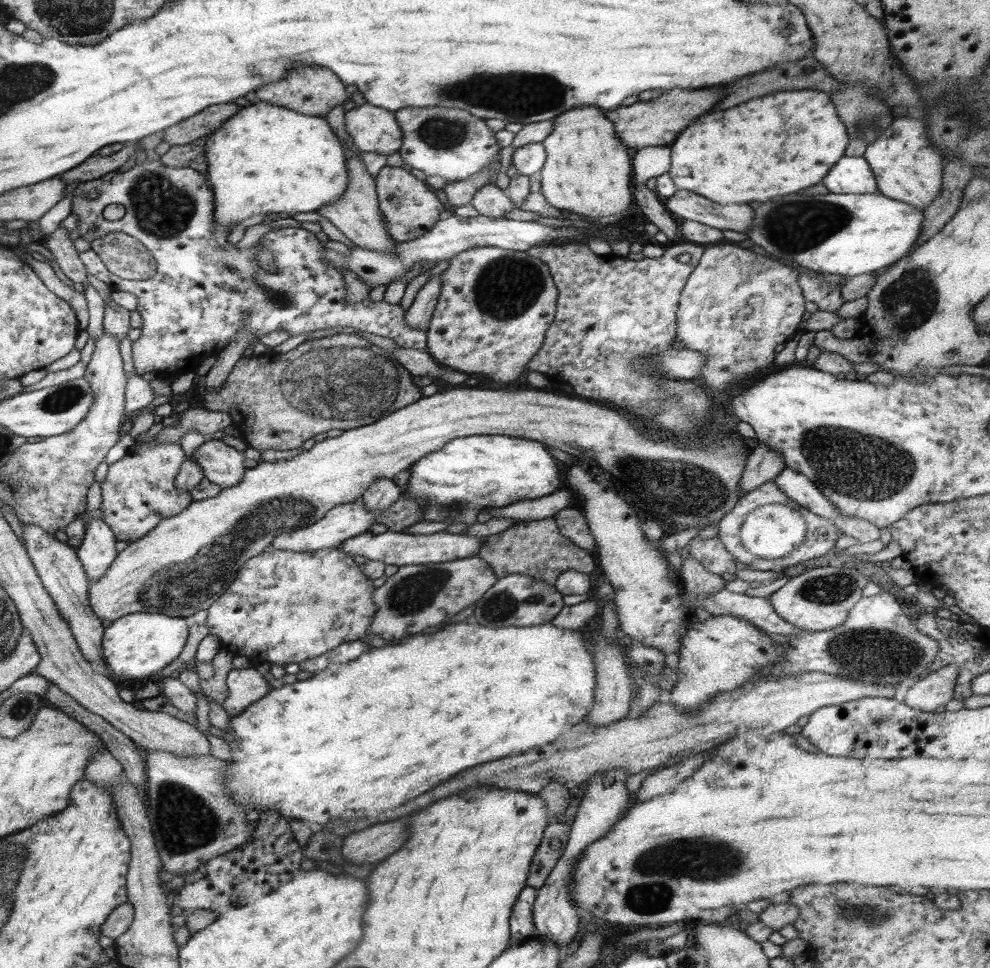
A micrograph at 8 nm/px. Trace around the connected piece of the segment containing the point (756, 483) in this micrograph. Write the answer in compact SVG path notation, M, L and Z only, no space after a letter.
M751 442L751 452L747 456L745 470L741 474L739 484L747 494L749 490L755 490L769 480L775 480L777 474L781 474L785 468L787 466L779 450L759 442Z

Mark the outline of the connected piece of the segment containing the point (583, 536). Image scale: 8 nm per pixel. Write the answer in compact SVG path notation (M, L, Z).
M565 508L561 512L557 512L553 516L559 532L563 536L567 536L573 544L577 544L579 548L587 550L589 554L595 552L597 544L595 544L595 538L593 534L589 532L589 526L587 526L587 520L583 518L583 512L581 510L573 510L573 508Z

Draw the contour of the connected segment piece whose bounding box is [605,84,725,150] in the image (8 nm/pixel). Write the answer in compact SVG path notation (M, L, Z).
M725 84L713 86L713 88L691 88L691 90L667 90L665 94L657 96L649 102L637 102L631 106L621 106L619 110L609 112L607 120L613 122L615 134L627 148L645 148L645 146L671 146L675 138L691 124L693 118L705 114L715 102L719 102L725 96Z

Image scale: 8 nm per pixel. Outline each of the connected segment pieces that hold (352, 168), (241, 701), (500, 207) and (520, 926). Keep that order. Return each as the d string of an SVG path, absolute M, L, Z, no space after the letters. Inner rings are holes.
M345 148L347 160L349 160L349 188L345 188L341 200L325 206L319 210L319 214L329 220L347 240L351 240L357 248L363 250L371 250L371 252L379 252L379 254L395 254L395 246L397 242L393 240L393 236L389 234L385 216L381 212L379 206L379 196L377 196L377 186L375 186L375 178L371 178L365 172L365 166L355 158L353 152L349 152Z
M255 666L245 670L239 670L239 668L229 670L225 676L225 686L227 686L227 696L221 706L229 714L229 718L243 714L247 706L251 706L253 702L259 702L269 690L273 690L265 682L263 674L257 672Z
M483 186L475 192L469 204L479 212L479 216L489 216L493 220L505 220L505 214L515 208L505 190L499 190L497 186Z
M525 886L511 910L509 918L509 930L511 930L511 944L531 940L535 938L535 926L533 926L533 904L535 904L537 890L531 886Z

